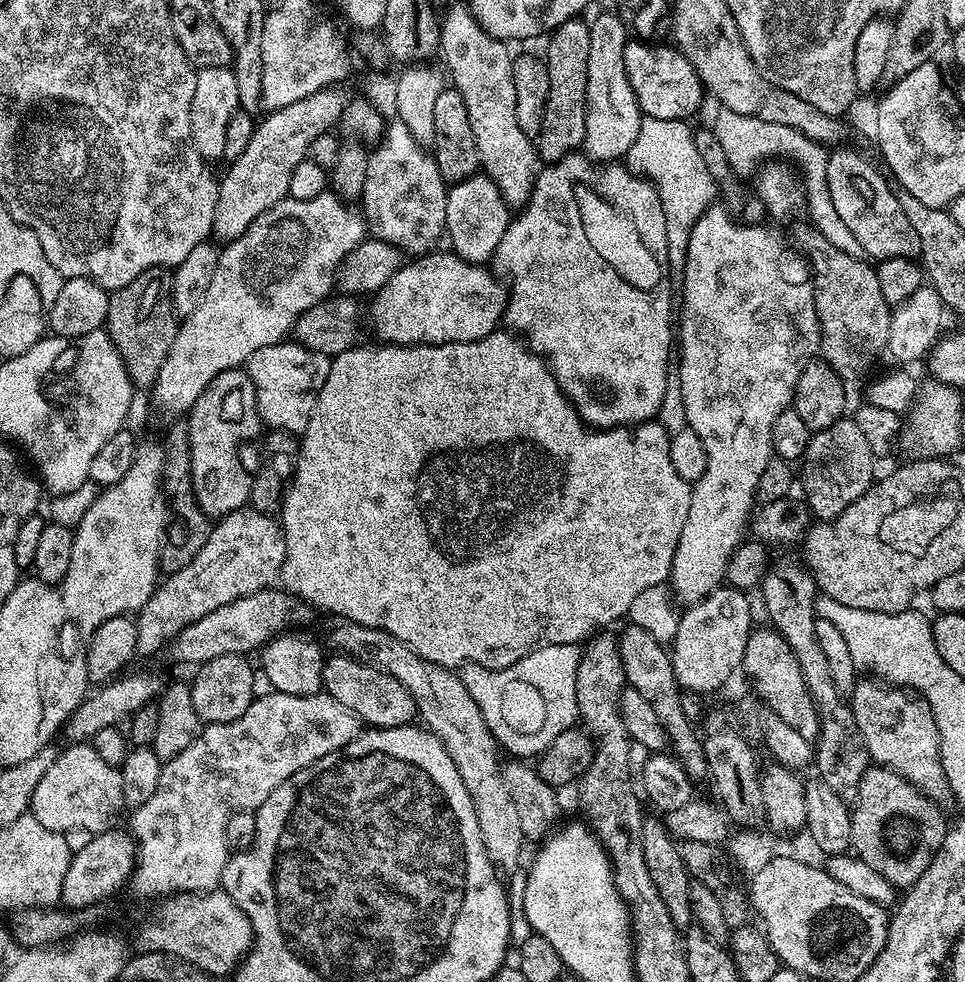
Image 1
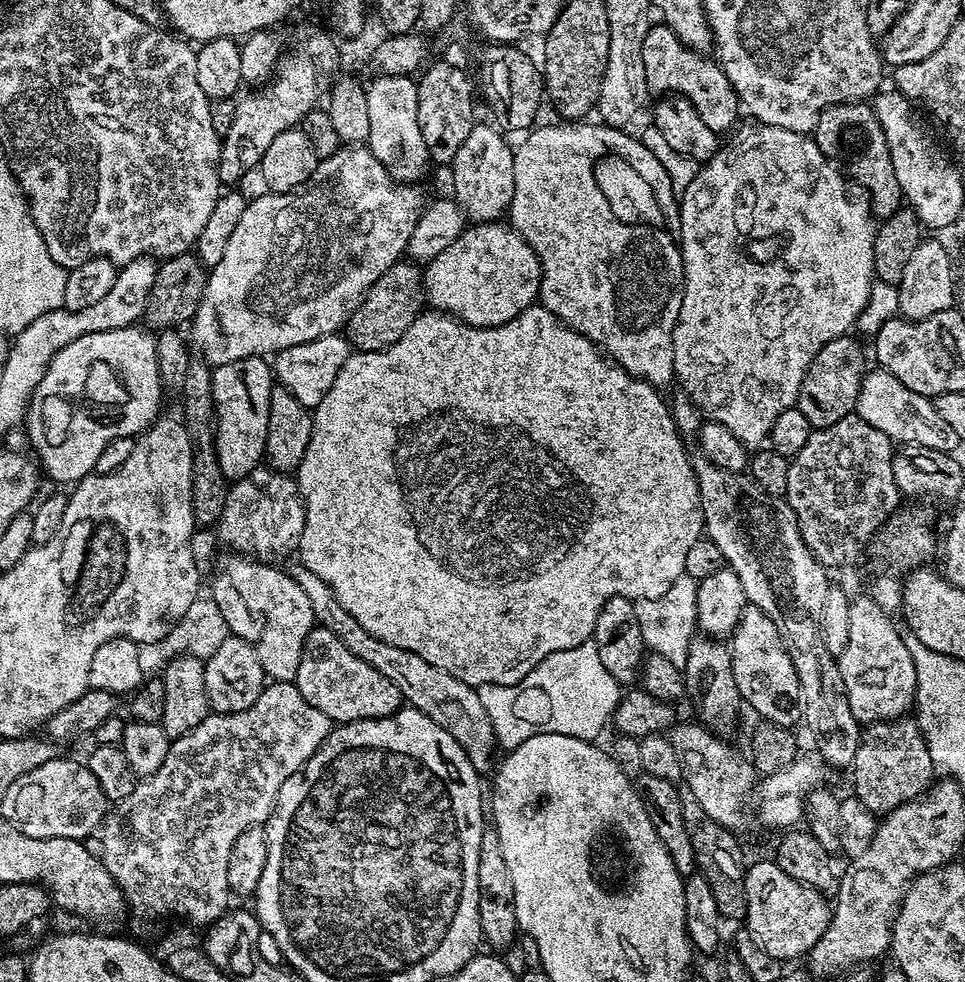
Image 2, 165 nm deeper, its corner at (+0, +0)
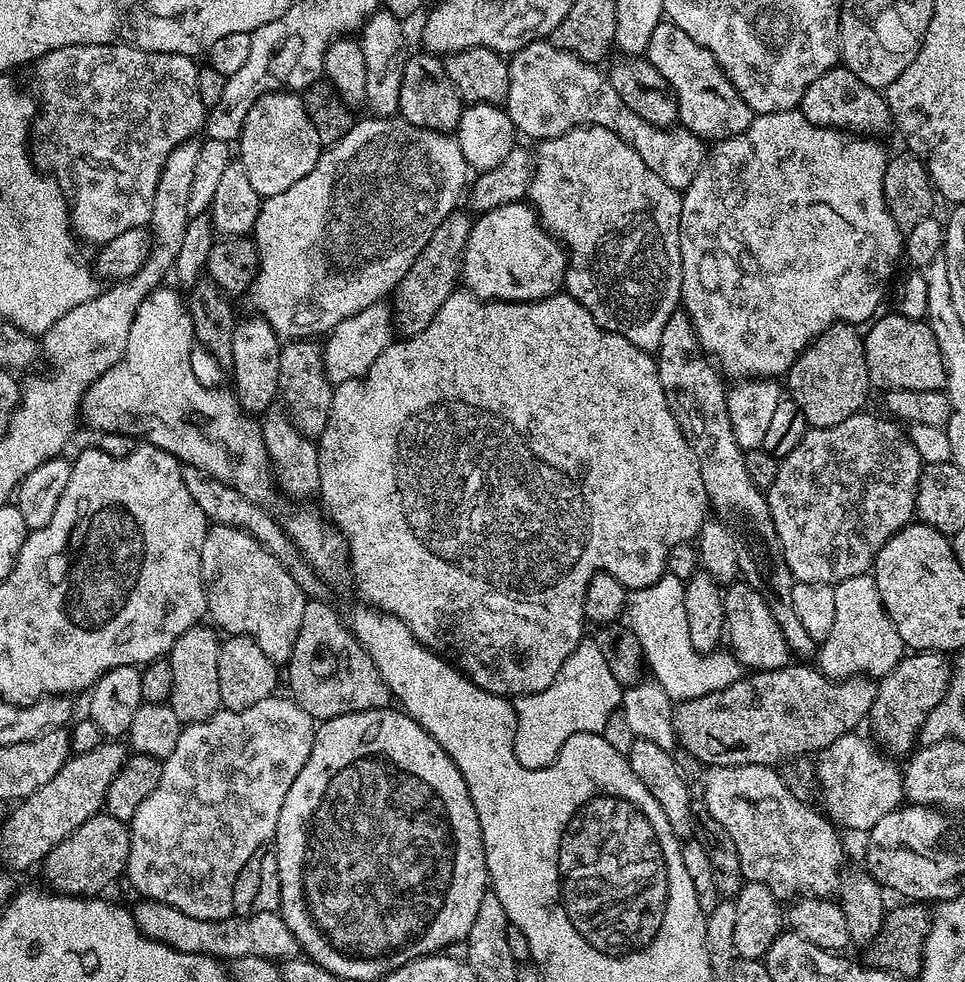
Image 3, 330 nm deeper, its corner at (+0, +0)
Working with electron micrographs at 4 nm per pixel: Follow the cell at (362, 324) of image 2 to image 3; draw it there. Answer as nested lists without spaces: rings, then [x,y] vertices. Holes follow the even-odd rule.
[[[463,211],[451,212],[442,222],[442,226],[434,230],[430,242],[426,242],[422,254],[414,258],[414,266],[406,270],[406,278],[402,278],[402,282],[391,297],[394,328],[401,337],[422,334],[422,330],[430,326],[434,314],[438,314],[442,302],[446,302],[446,298],[450,298],[450,294],[457,291],[460,267],[466,250],[466,238],[470,238],[473,221],[473,217],[467,211],[464,211],[465,213]]]

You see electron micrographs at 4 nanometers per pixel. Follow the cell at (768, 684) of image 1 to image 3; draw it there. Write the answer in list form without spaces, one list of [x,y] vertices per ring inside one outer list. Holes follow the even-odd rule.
[[[737,582],[724,588],[724,609],[726,618],[726,644],[729,644],[731,655],[752,672],[769,672],[775,668],[782,668],[789,663],[790,653],[788,643],[762,594],[754,590],[754,586]]]

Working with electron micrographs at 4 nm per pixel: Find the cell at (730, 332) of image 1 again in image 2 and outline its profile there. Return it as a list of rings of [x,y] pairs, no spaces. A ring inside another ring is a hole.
[[[753,123],[751,127],[742,129],[729,144],[728,141],[721,143],[715,154],[697,171],[694,182],[690,182],[690,186],[686,186],[686,190],[678,200],[680,206],[680,231],[678,235],[680,237],[680,253],[684,259],[684,293],[682,294],[682,310],[678,310],[678,322],[674,326],[674,370],[676,371],[674,380],[677,385],[680,383],[684,387],[681,388],[683,395],[688,396],[696,403],[696,408],[699,410],[701,417],[726,426],[726,430],[730,430],[734,434],[734,438],[738,438],[738,442],[742,442],[750,450],[756,450],[767,441],[770,426],[774,426],[778,414],[782,414],[782,410],[790,410],[796,407],[802,378],[806,374],[810,362],[814,362],[814,354],[818,354],[818,350],[822,350],[822,346],[826,346],[826,342],[830,342],[839,336],[849,335],[855,329],[856,319],[864,313],[866,298],[870,298],[870,286],[876,274],[874,270],[874,238],[876,237],[877,225],[874,223],[874,217],[867,203],[855,204],[848,197],[848,192],[844,189],[845,177],[842,172],[842,177],[840,177],[839,170],[832,165],[833,161],[822,154],[822,150],[817,146],[811,135],[795,132],[794,130],[782,130],[778,126],[770,126],[769,124]]]

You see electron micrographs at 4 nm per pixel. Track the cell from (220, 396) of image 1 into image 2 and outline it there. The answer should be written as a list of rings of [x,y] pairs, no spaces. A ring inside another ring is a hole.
[[[251,356],[212,368],[212,410],[216,433],[216,457],[229,482],[246,478],[261,467],[266,453],[266,434],[270,426],[270,394],[274,387],[274,368],[263,356]]]

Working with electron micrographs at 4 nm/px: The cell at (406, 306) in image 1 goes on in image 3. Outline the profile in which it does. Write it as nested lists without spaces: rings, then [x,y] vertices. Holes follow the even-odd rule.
[[[521,202],[481,212],[473,219],[470,238],[466,238],[460,280],[479,300],[512,300],[521,304],[557,295],[564,288],[567,268],[564,245],[549,236],[531,204]]]

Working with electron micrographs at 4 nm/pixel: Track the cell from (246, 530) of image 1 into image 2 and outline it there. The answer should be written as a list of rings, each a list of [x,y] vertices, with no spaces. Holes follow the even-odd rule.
[[[261,466],[229,487],[226,506],[214,532],[220,535],[226,547],[233,548],[233,553],[254,554],[260,562],[272,562],[275,556],[295,553],[299,549],[303,525],[304,499],[295,479],[271,466]]]

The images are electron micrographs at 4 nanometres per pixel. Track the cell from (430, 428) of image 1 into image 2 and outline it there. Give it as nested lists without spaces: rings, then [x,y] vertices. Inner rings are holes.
[[[533,306],[522,310],[518,318],[510,318],[502,326],[490,326],[489,328],[475,328],[469,324],[464,324],[454,316],[435,310],[421,311],[418,318],[386,350],[377,352],[357,352],[353,351],[346,358],[346,366],[338,370],[338,378],[334,378],[334,386],[318,402],[318,406],[312,412],[312,433],[310,434],[310,446],[306,446],[306,454],[302,458],[299,468],[294,473],[296,484],[300,487],[300,496],[304,499],[304,525],[302,526],[302,538],[298,549],[298,560],[306,566],[306,570],[314,570],[330,590],[338,598],[342,606],[346,606],[347,612],[359,624],[362,630],[370,630],[374,638],[382,638],[382,642],[390,642],[390,646],[398,646],[401,650],[410,650],[418,654],[418,658],[426,658],[430,666],[442,666],[446,674],[454,674],[462,682],[466,682],[471,688],[479,690],[484,684],[497,684],[498,686],[510,686],[522,682],[542,658],[554,654],[558,650],[570,650],[574,646],[584,644],[593,639],[595,622],[598,619],[599,611],[602,610],[606,602],[615,596],[621,596],[630,601],[645,600],[646,598],[662,598],[666,590],[675,580],[684,575],[686,566],[686,554],[690,551],[690,546],[694,542],[702,539],[704,532],[704,511],[700,505],[700,487],[696,481],[696,475],[692,469],[692,456],[684,449],[686,444],[685,437],[681,436],[672,420],[672,409],[667,399],[663,400],[661,393],[647,380],[639,376],[631,376],[626,370],[622,370],[617,364],[612,363],[601,349],[596,347],[590,338],[578,334],[570,326],[566,326],[550,310],[543,306]],[[444,320],[444,364],[440,364],[440,323]],[[464,376],[464,396],[452,396],[452,379],[460,380]]]

